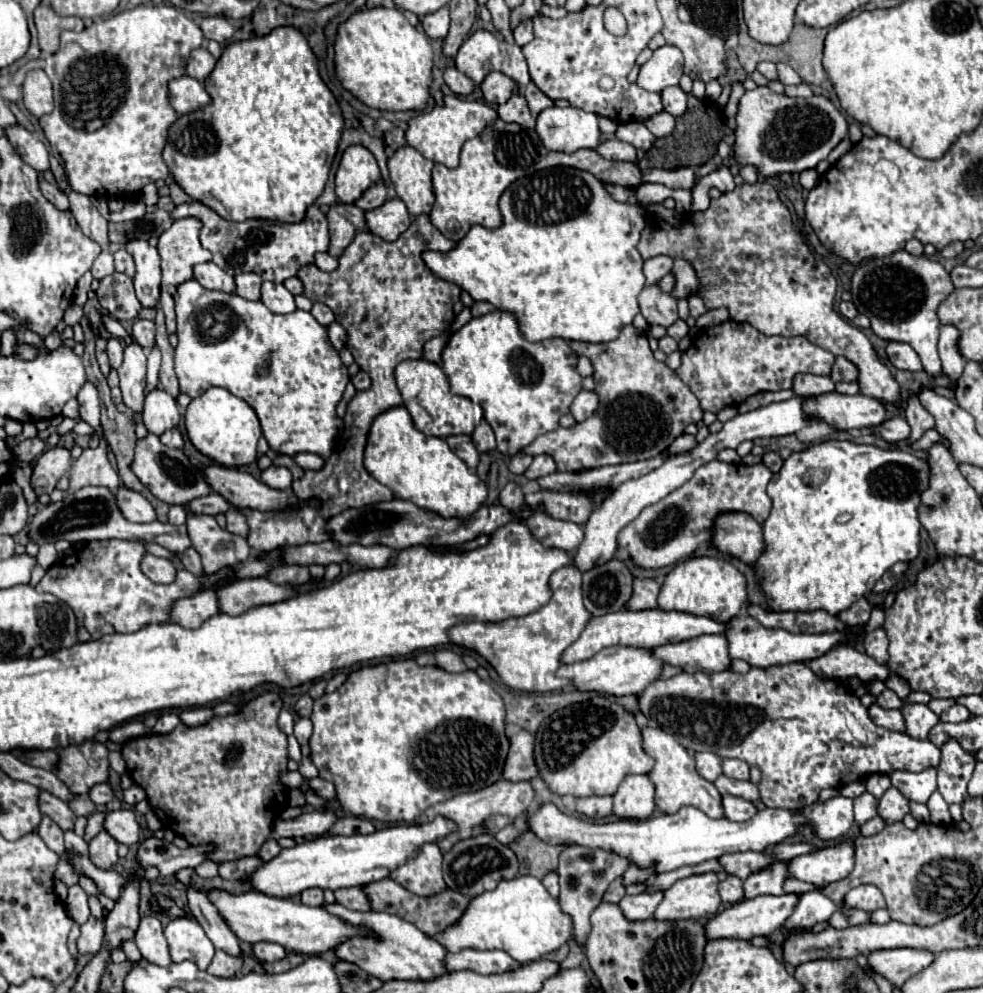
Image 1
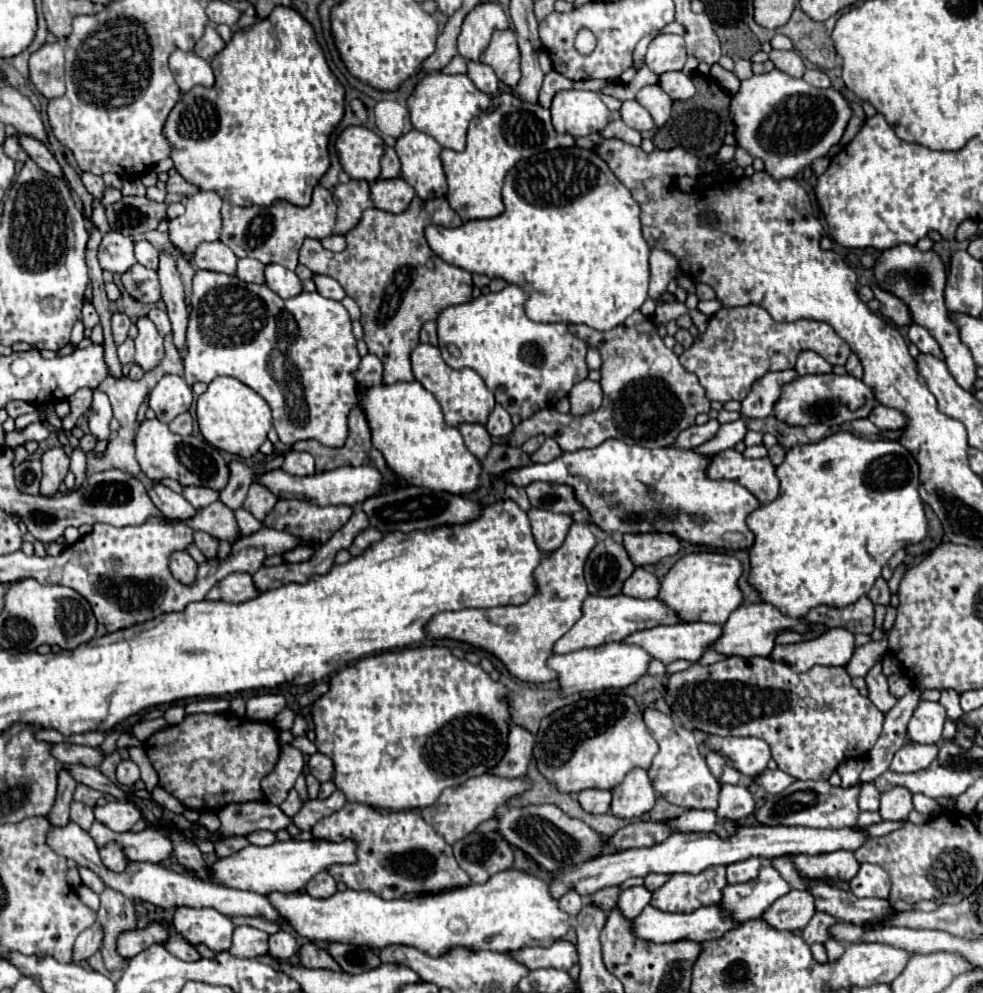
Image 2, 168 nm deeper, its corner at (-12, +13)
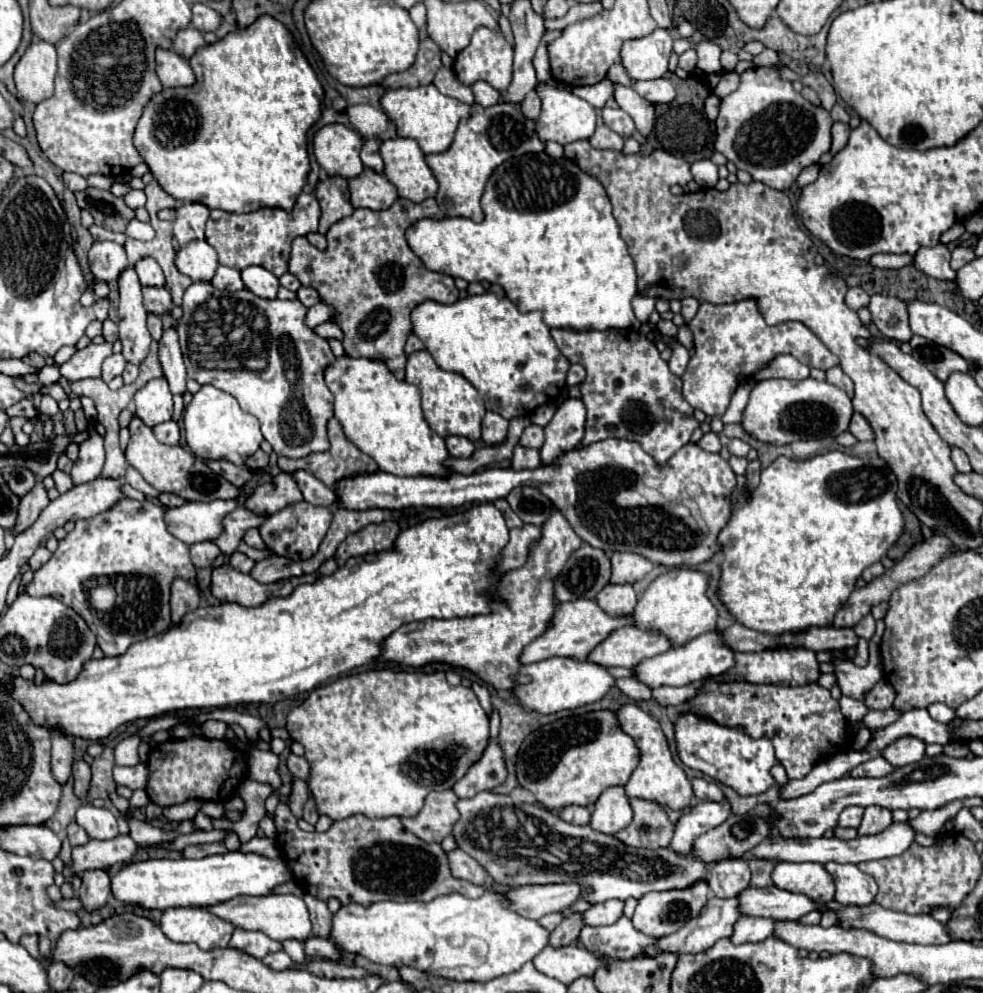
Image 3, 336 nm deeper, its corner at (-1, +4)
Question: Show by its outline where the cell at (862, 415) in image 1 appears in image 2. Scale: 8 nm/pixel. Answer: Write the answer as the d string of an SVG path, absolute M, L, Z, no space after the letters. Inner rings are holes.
M809 374L783 386L783 394L777 402L777 418L791 426L807 426L813 422L823 422L829 426L839 426L855 418L867 418L877 406L873 388L863 380L853 376L837 374Z

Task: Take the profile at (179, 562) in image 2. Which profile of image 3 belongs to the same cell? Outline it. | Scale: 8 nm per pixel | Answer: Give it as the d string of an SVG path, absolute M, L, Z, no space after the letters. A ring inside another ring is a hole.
M176 579L172 583L172 599L170 599L170 609L172 609L172 623L178 625L182 617L190 611L196 611L200 607L200 595L198 589L192 587L184 579Z

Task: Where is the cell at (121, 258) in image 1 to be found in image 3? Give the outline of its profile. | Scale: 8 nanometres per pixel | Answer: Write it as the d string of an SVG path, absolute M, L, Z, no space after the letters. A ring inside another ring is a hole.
M150 257L142 259L136 263L134 269L136 269L142 285L146 285L146 287L164 287L166 285L164 271L160 269L160 265L154 259L150 259Z

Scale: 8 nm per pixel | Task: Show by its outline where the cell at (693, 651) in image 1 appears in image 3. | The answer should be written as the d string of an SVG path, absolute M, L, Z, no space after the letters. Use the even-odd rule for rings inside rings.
M624 625L612 631L602 643L598 643L588 659L598 665L616 665L616 667L634 667L642 659L660 655L672 645L660 633L640 631L632 625Z

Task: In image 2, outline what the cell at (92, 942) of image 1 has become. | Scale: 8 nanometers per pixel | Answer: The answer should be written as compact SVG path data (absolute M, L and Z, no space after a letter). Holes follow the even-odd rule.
M95 924L87 930L83 930L75 942L75 950L73 950L73 960L79 964L81 960L87 960L89 956L93 956L103 942L103 926Z

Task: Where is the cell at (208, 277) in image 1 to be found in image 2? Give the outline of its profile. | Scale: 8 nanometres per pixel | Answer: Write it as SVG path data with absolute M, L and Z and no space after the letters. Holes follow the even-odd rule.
M221 240L203 242L197 248L193 262L203 270L213 270L213 272L223 272L223 274L235 274L237 272L237 256Z

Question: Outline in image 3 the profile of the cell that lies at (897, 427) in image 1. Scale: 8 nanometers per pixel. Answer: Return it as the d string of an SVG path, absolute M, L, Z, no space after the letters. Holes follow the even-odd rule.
M854 413L850 419L850 427L848 431L858 439L858 441L872 441L874 433L870 431L870 425L866 423L866 419L860 413Z

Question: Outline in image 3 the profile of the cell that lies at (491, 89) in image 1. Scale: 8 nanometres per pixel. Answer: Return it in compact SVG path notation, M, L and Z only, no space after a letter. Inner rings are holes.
M478 27L470 39L470 43L456 55L454 59L456 79L464 85L472 85L476 81L486 81L494 89L504 91L512 81L512 47L504 39L504 35L496 35L488 27Z

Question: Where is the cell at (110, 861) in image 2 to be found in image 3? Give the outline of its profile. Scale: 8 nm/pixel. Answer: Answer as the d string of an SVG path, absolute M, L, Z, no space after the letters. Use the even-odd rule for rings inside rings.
M102 869L82 873L82 885L78 889L78 897L86 911L98 911L106 905L110 897L110 875Z

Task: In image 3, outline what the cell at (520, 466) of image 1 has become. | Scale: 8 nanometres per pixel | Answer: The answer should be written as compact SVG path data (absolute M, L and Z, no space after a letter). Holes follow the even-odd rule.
M528 425L520 437L520 445L522 447L532 447L532 449L540 449L544 443L544 429L540 425Z

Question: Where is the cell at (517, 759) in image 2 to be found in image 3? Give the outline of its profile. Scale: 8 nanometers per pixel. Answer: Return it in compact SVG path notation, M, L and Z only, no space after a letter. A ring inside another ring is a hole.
M490 741L482 757L470 765L466 775L454 783L452 791L460 799L474 797L478 791L490 791L496 785L500 785L506 779L506 765L504 765L504 755L502 749L498 747L496 741Z

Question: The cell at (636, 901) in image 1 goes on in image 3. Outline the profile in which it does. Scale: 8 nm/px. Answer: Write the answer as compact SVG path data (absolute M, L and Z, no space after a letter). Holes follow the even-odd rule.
M610 899L606 903L592 905L588 911L582 913L582 921L586 925L610 925L622 917L624 903L618 899Z

